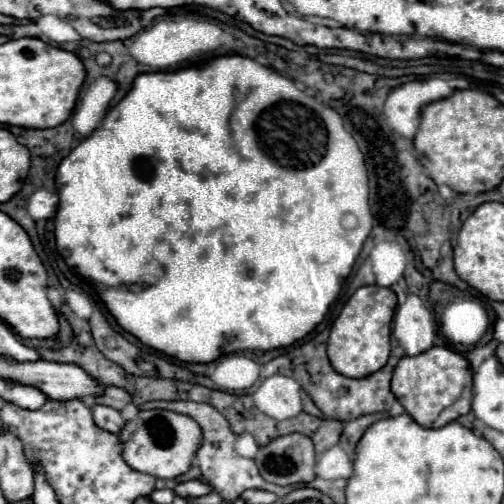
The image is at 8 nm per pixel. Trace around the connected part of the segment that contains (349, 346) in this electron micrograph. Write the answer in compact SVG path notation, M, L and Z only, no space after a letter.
M360 287L332 323L328 337L328 357L332 367L346 377L366 377L386 365L390 355L390 331L396 309L396 293L388 287Z

